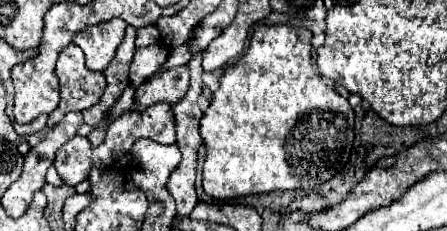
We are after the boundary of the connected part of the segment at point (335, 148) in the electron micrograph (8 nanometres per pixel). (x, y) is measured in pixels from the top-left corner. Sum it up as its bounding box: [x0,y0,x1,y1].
[200,25,354,199]

